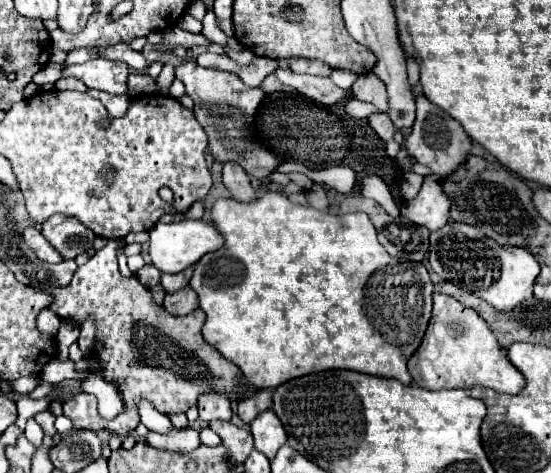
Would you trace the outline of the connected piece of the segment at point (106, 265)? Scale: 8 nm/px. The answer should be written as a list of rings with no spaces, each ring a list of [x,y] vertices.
[[[109,240],[109,244],[101,250],[97,250],[89,262],[85,262],[83,266],[79,266],[73,274],[73,280],[63,286],[63,288],[45,288],[55,300],[51,304],[51,310],[59,316],[59,318],[73,318],[75,322],[83,322],[85,318],[93,316],[97,322],[97,334],[95,334],[95,354],[97,360],[103,364],[103,376],[111,380],[111,384],[115,388],[119,388],[123,402],[127,406],[127,410],[123,414],[119,414],[115,420],[103,420],[97,412],[97,398],[93,394],[77,394],[75,398],[63,402],[63,414],[73,422],[75,430],[109,430],[111,434],[117,436],[127,436],[129,432],[135,430],[135,426],[139,424],[139,414],[137,414],[137,404],[141,398],[147,398],[159,412],[163,414],[171,414],[171,412],[187,412],[191,406],[197,404],[199,394],[217,390],[225,396],[247,396],[255,390],[249,390],[245,386],[241,386],[237,382],[237,366],[231,364],[229,360],[225,360],[211,344],[207,344],[201,336],[201,328],[205,324],[205,312],[201,308],[197,308],[195,312],[187,314],[187,316],[171,316],[163,306],[153,302],[151,290],[145,288],[137,276],[125,278],[119,272],[117,266],[117,246],[119,240]]]

